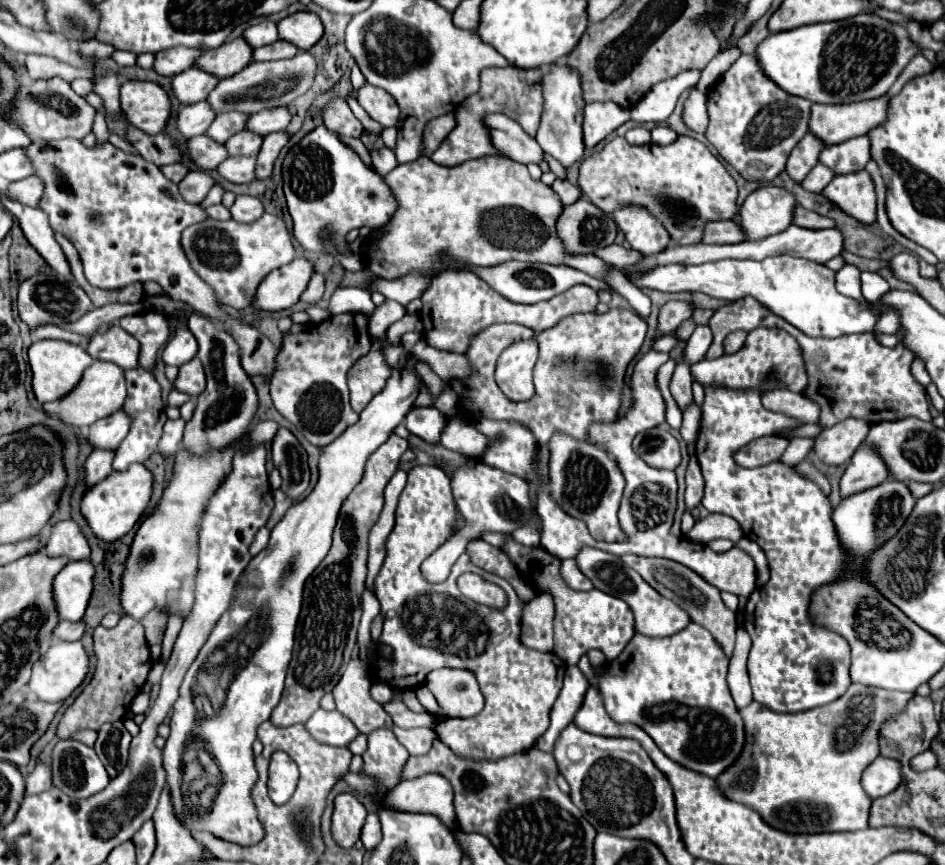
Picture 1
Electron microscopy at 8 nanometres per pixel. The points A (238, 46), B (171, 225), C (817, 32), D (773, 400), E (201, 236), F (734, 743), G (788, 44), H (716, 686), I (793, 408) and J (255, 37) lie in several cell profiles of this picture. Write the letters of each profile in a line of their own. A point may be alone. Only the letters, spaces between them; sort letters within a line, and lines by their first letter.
A
B
C G
D I
E
F H
J

